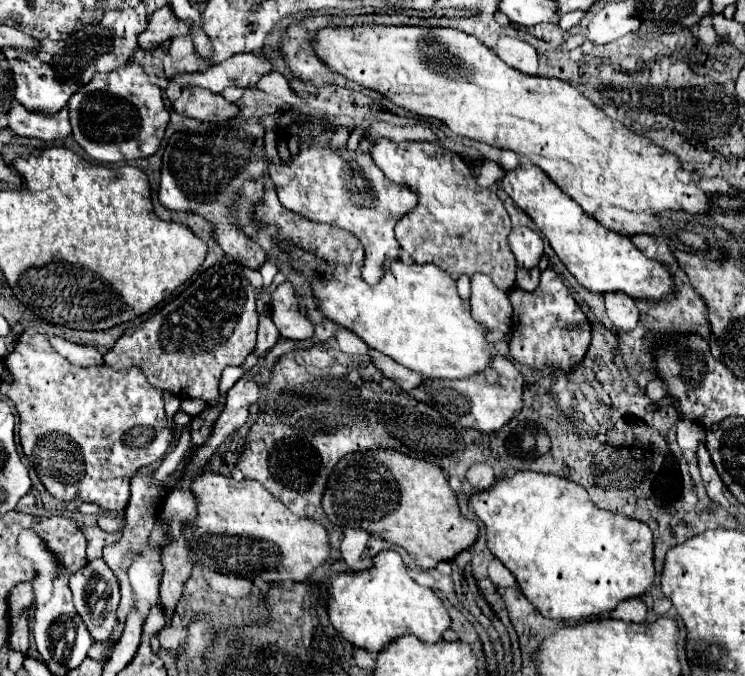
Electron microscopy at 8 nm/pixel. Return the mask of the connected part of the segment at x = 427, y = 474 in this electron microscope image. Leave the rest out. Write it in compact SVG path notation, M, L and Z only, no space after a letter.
M364 450L340 458L334 472L328 476L326 490L322 494L322 508L326 518L336 526L366 530L368 534L376 534L390 544L402 546L422 570L432 570L438 562L452 560L456 554L470 548L478 536L476 522L460 514L456 494L448 486L448 476L440 470L440 466L410 458L396 450Z

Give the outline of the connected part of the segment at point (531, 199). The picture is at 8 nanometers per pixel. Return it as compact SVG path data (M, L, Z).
M520 162L514 170L506 172L500 180L506 194L514 204L528 214L528 218L538 226L538 230L548 238L552 250L560 262L570 270L570 274L590 292L624 292L632 298L660 300L670 296L674 286L670 272L658 262L646 258L628 236L602 228L594 218L590 218L574 200L570 200L560 188L534 164Z

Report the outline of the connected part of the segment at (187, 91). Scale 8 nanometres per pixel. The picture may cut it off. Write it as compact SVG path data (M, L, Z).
M184 88L172 108L178 114L204 122L226 122L240 112L236 104L226 102L224 96L212 94L204 88Z

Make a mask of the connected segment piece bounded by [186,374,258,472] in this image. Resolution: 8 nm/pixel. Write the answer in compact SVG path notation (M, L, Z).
M246 374L244 378L240 378L228 392L226 396L226 408L224 412L218 416L216 424L214 424L214 430L210 434L210 438L206 440L204 446L196 448L190 464L186 466L188 472L192 472L194 466L202 468L210 456L216 452L216 448L236 430L240 428L246 418L248 418L248 406L258 402L258 386L256 382L250 378L250 374Z

